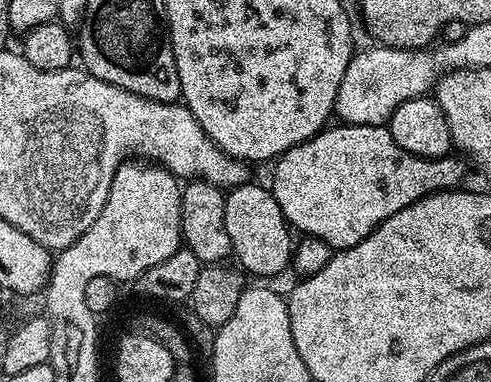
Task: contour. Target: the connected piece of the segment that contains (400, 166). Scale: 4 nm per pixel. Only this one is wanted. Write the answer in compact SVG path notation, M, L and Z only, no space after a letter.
M343 123L334 127L323 128L312 139L292 146L273 161L274 177L268 181L268 187L291 229L302 236L320 238L328 242L331 249L355 248L372 234L372 230L376 230L376 226L380 226L380 222L384 222L384 218L392 218L396 210L404 210L404 206L433 192L457 189L461 185L458 183L466 176L467 165L457 155L429 160L408 154L408 150L396 146L396 138L392 138L389 127Z

